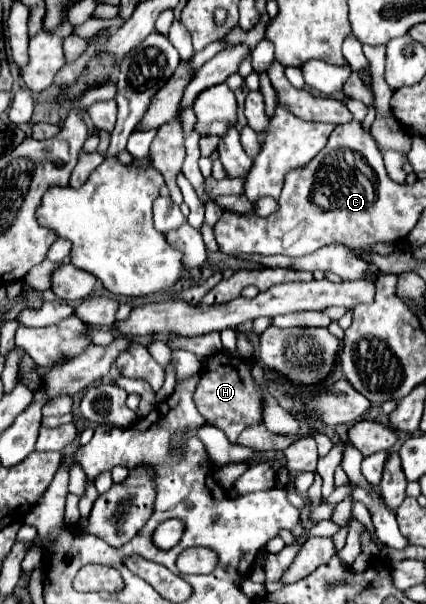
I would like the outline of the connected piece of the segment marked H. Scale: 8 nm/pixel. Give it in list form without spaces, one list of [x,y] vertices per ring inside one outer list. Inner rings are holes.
[[[217,352],[203,362],[193,402],[203,418],[211,418],[209,422],[217,424],[232,444],[245,428],[263,422],[263,392],[251,374],[251,364],[235,360],[227,352]],[[251,398],[261,398],[261,402]]]

